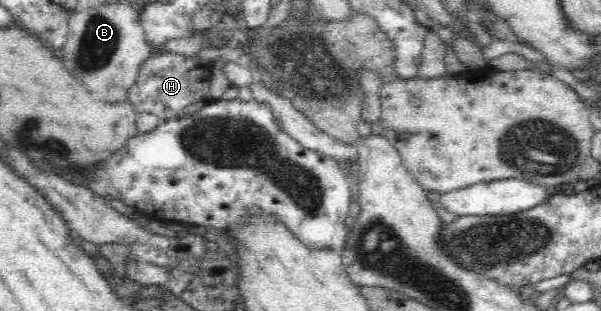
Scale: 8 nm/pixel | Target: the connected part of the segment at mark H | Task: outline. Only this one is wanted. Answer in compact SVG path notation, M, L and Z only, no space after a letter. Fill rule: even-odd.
M160 53L160 55L151 56L140 67L140 72L136 82L128 89L127 101L137 113L152 114L160 121L168 120L183 113L183 110L196 102L210 100L210 77L211 61L200 62L198 57L184 57L176 53Z

